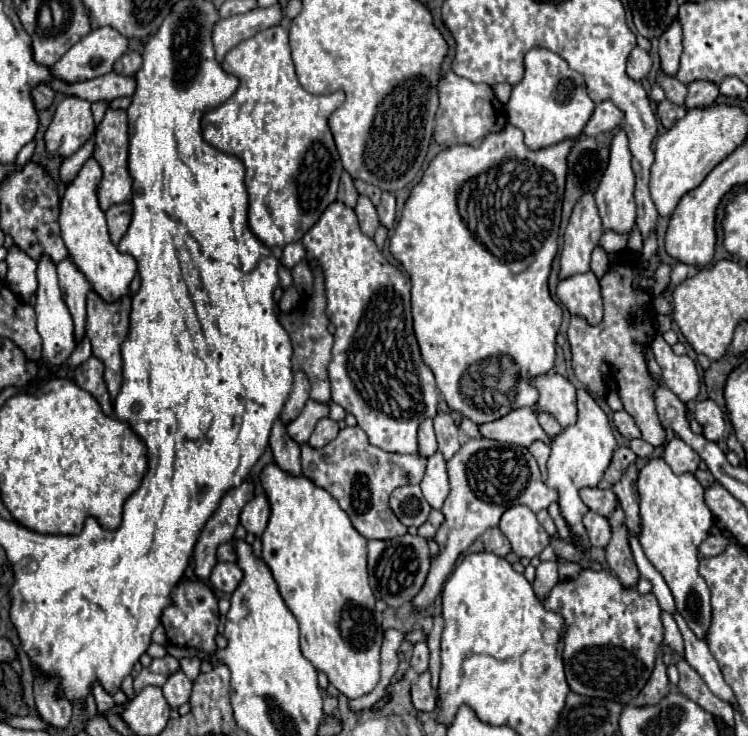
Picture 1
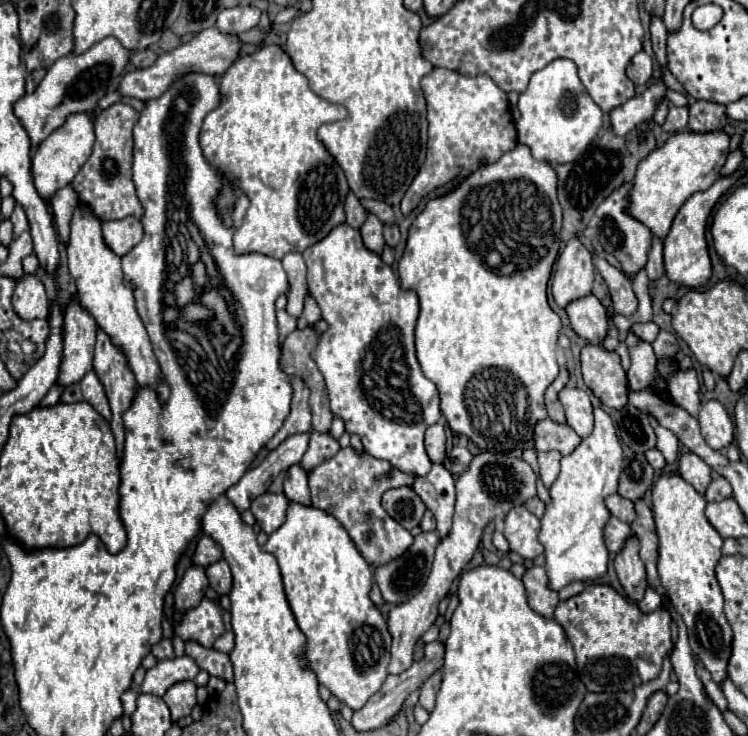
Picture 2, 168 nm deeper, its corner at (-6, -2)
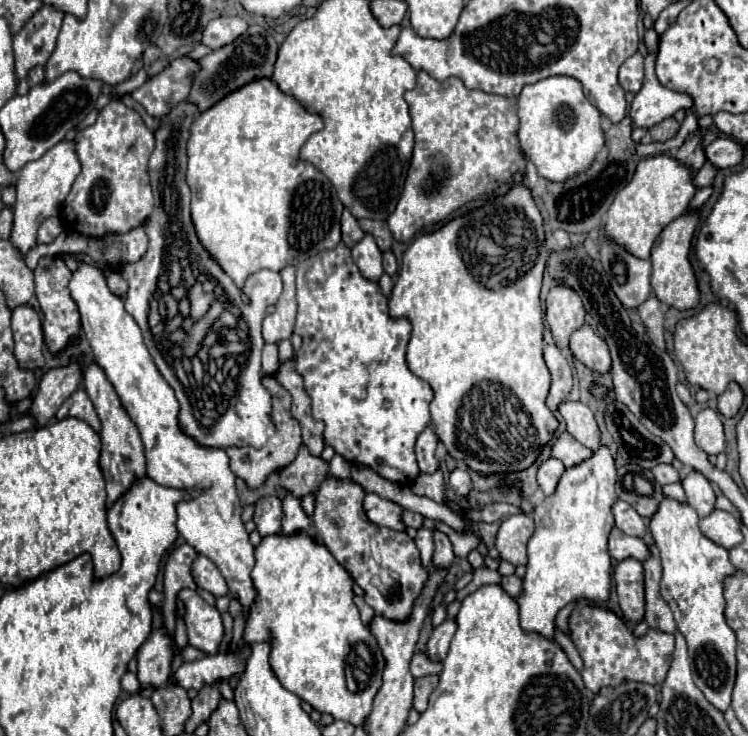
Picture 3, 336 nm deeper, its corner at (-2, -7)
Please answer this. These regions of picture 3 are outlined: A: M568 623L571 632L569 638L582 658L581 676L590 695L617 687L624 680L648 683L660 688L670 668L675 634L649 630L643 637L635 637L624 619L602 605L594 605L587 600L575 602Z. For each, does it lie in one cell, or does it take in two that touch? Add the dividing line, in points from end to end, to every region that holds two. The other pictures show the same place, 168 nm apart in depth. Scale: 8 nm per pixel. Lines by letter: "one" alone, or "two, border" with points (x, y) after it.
A: one

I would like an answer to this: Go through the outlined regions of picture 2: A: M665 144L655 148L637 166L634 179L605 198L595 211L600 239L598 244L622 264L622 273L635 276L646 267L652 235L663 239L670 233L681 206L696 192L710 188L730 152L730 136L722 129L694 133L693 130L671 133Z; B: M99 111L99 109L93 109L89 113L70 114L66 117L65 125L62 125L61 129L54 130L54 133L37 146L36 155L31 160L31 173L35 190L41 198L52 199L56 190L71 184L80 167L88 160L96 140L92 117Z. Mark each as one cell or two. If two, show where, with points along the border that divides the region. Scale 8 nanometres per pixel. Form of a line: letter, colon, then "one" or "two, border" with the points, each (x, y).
A: two, border (631, 182), (629, 204), (626, 209), (641, 221), (652, 234)
B: one

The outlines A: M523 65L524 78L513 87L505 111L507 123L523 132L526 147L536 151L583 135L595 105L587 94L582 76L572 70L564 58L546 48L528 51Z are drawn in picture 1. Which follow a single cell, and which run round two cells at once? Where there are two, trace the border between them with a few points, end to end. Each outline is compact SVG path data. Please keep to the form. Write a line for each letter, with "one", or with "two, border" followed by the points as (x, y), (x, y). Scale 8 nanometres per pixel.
A: one

